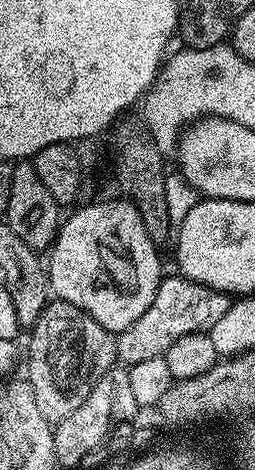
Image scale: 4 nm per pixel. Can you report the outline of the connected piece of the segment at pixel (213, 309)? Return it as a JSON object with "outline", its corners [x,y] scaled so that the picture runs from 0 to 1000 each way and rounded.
{"outline":[[[710,581],[655,583],[631,596],[596,632],[596,649],[502,691],[502,700],[459,706],[447,732],[463,753],[459,770],[498,783],[549,768],[580,768],[592,760],[639,760],[675,732],[706,726],[737,709],[773,704],[824,706],[847,683],[890,666],[910,643],[906,630],[875,619],[761,602]]]}

